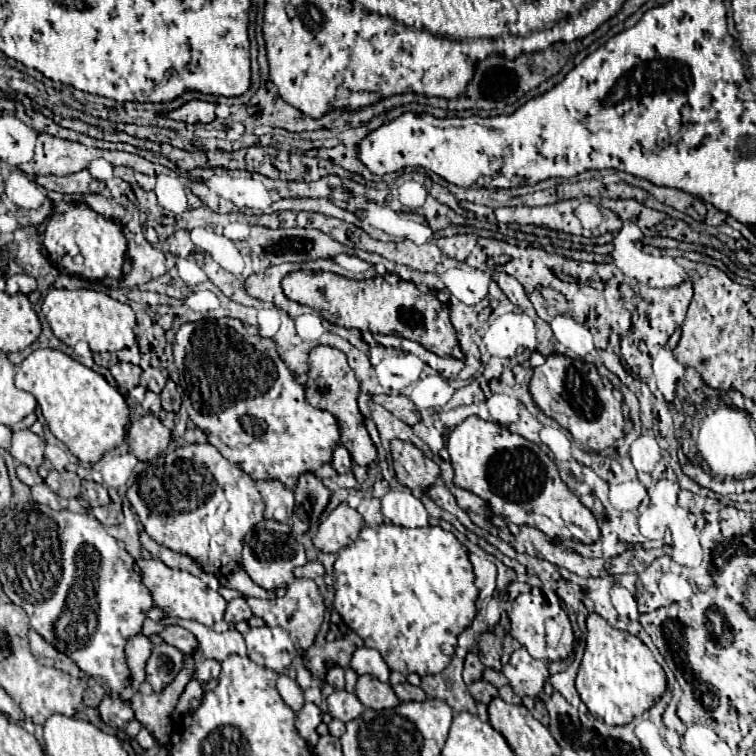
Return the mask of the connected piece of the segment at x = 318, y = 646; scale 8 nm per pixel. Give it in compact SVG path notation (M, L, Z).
M349 631L343 639L335 639L331 643L323 635L319 635L315 643L309 647L309 651L303 655L305 665L315 677L323 679L323 671L327 671L327 667L333 667L333 665L347 667L351 653L361 645L363 645L363 639L359 639L359 635L355 635L353 631Z

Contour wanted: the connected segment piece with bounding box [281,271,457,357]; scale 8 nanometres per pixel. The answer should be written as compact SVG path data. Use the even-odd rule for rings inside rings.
M295 271L283 279L281 287L291 301L317 311L325 311L325 319L329 323L343 325L347 329L355 327L359 331L399 335L421 343L425 349L441 357L449 355L451 349L457 345L457 331L449 321L447 305L439 303L433 293L423 295L413 283L407 281L389 285L383 277L351 281L337 273Z

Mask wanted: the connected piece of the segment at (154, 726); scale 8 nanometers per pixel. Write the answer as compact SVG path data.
M199 647L191 655L185 655L181 671L175 675L171 683L165 685L163 691L151 695L135 693L131 697L131 709L135 713L135 719L143 727L147 727L161 745L169 743L171 711L175 709L175 703L179 701L179 695L185 691L187 683L195 677L195 663L199 661L199 657L203 657Z

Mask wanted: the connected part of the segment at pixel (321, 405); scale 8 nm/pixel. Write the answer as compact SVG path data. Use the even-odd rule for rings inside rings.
M315 347L309 353L309 373L307 373L307 383L305 383L305 399L317 409L329 411L341 431L341 445L351 453L351 459L357 465L371 465L377 461L377 451L375 445L363 425L363 415L357 409L357 395L359 395L359 383L355 379L355 373L347 365L347 357L333 347Z

